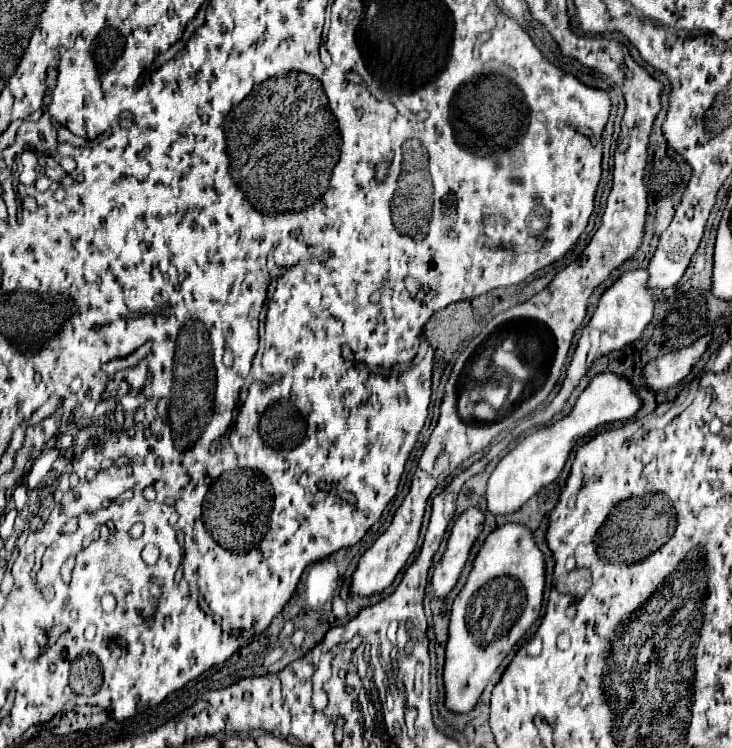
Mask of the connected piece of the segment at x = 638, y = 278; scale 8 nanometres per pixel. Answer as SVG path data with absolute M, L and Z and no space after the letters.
M632 269L632 271L626 271L622 273L604 293L602 297L598 299L596 303L596 309L594 309L594 315L592 319L588 321L588 325L582 329L582 335L578 339L578 345L576 345L576 351L572 355L572 361L568 365L568 371L566 371L566 377L562 381L562 387L558 391L558 395L552 399L552 403L546 407L548 409L548 421L560 413L564 409L564 403L568 401L568 397L572 395L572 391L576 389L576 385L580 383L580 379L586 375L586 371L590 369L590 365L606 355L608 351L614 351L614 349L622 349L624 345L628 343L634 343L636 339L640 339L642 331L646 329L646 325L650 323L652 319L652 311L654 311L654 299L650 295L650 289L646 287L646 281L648 281L648 271L644 269Z

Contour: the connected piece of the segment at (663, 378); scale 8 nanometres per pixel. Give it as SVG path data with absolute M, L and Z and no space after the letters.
M710 335L698 339L694 345L678 349L678 351L670 351L662 357L656 357L652 361L648 361L644 365L644 383L650 391L662 391L662 389L670 389L674 387L678 381L682 381L690 369L698 363L698 359L704 355L708 343L710 343Z

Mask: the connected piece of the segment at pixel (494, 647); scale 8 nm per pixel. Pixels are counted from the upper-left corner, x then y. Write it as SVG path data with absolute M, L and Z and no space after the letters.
M524 525L496 527L474 557L466 585L458 593L448 627L444 665L444 705L452 713L470 713L492 673L542 609L544 557Z

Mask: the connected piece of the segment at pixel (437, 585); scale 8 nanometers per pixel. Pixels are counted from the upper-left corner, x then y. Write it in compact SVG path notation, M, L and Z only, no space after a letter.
M468 507L464 513L458 515L450 531L446 551L438 563L438 569L434 569L434 575L432 575L434 597L446 597L456 585L460 571L464 569L464 563L472 549L472 543L482 531L484 517L486 515L484 511L480 511L480 507Z

